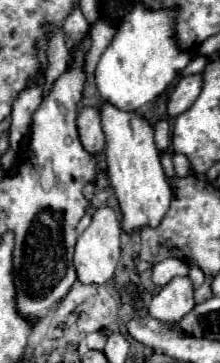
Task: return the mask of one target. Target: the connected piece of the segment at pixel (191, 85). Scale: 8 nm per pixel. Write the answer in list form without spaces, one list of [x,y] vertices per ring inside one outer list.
[[[201,74],[183,76],[179,80],[179,84],[177,84],[177,90],[173,90],[173,94],[169,96],[169,102],[167,102],[167,114],[169,114],[169,118],[177,118],[189,106],[193,106],[193,102],[201,94],[201,88],[203,88],[203,76]]]

